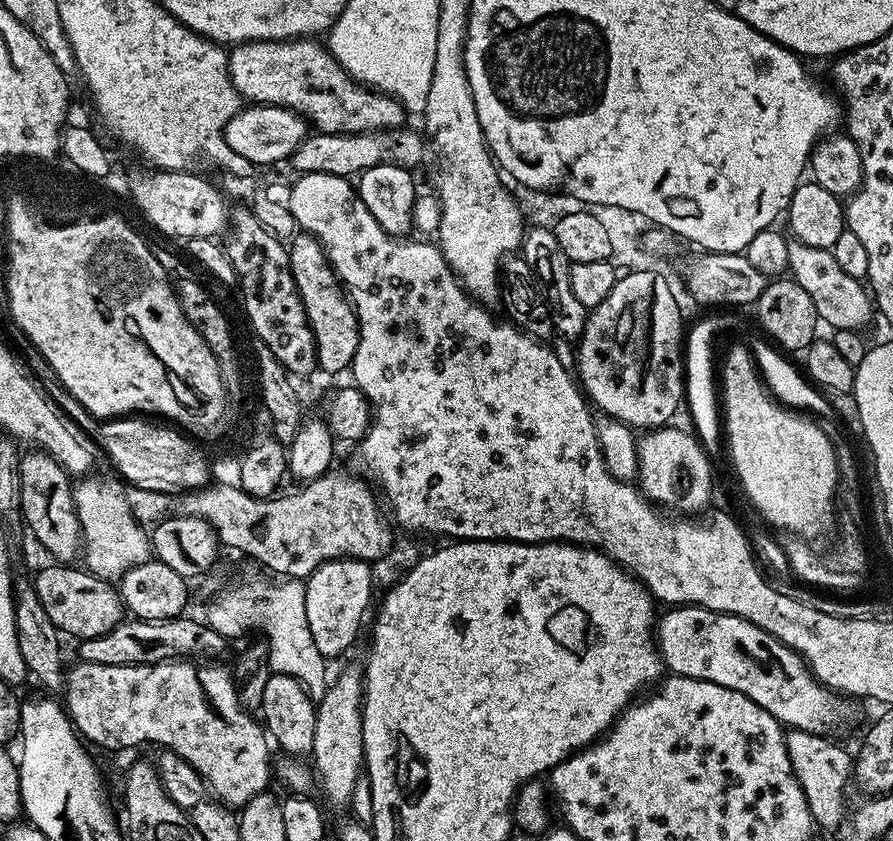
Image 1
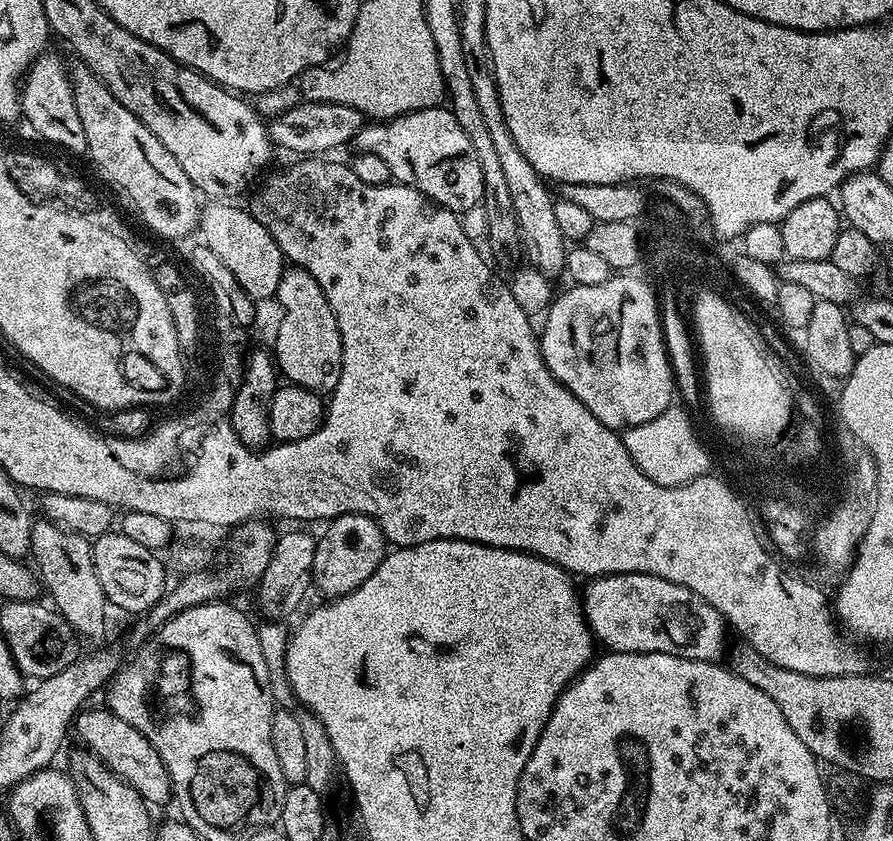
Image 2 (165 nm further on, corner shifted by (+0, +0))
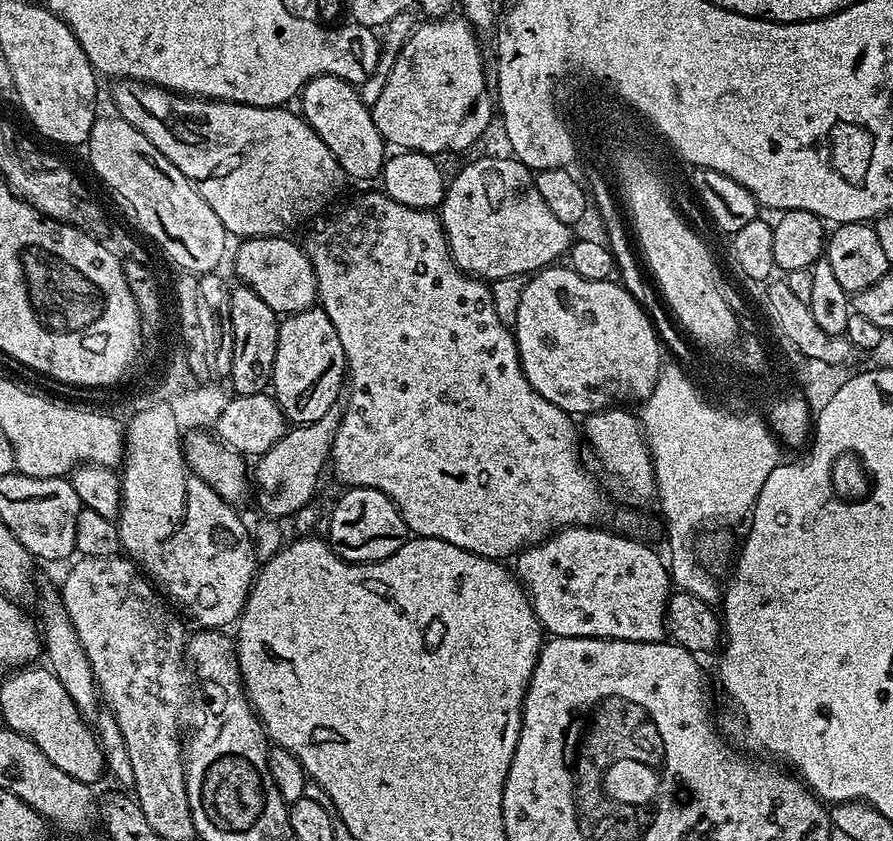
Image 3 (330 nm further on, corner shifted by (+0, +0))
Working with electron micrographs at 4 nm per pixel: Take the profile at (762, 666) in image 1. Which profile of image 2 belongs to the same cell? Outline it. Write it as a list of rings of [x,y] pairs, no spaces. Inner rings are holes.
[[[610,574],[597,576],[585,584],[588,585],[582,588],[584,616],[593,637],[605,649],[614,652],[661,652],[713,662],[725,655],[724,639],[729,629],[724,616],[718,614],[714,606],[698,598],[698,594],[686,590],[686,586],[678,586],[654,574]]]

